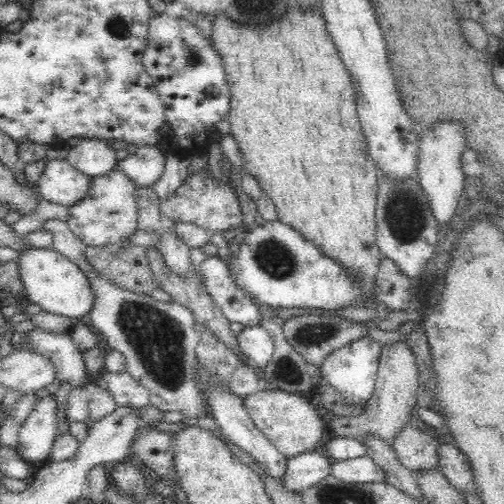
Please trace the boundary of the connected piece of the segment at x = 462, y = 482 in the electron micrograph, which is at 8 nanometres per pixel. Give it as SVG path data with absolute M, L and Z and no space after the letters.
M439 444L438 467L446 476L451 486L454 486L461 494L472 494L476 491L473 482L473 473L466 454L458 449L457 444Z

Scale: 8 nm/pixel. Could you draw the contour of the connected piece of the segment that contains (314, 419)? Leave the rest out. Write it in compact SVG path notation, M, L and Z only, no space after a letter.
M269 388L246 395L243 397L243 403L256 428L264 433L281 455L290 459L304 452L322 449L322 446L318 446L324 432L322 414L307 396Z

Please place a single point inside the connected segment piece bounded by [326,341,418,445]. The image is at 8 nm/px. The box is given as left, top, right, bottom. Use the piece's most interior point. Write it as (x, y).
(394, 397)

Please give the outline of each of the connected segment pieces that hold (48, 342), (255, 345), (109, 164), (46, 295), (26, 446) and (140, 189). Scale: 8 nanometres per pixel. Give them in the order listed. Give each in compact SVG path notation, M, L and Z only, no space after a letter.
M37 328L26 332L24 347L42 354L54 365L56 376L61 382L67 382L72 388L87 387L94 382L86 375L83 352L76 348L72 337L66 334L48 332Z
M262 325L245 327L237 335L238 349L247 365L261 369L274 352L274 339Z
M82 139L69 150L67 161L92 179L115 170L117 164L114 148L100 139Z
M30 248L18 256L18 273L24 283L24 298L28 303L38 304L42 310L70 318L86 319L92 304L94 291L84 271L68 257L48 248Z
M52 395L39 399L19 428L16 453L26 463L46 462L58 438L57 426L55 398Z
M135 186L137 224L144 232L160 233L173 228L174 221L167 219L160 210L160 199L152 187Z

